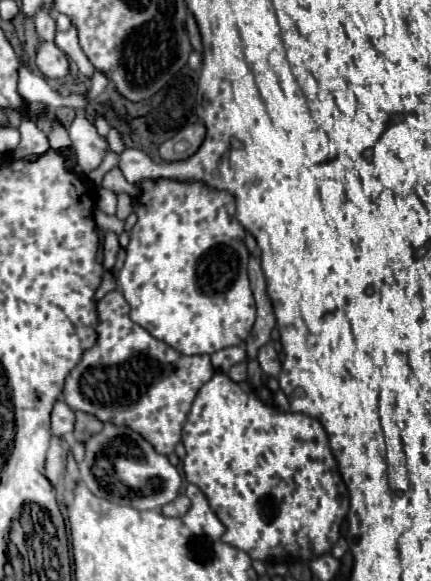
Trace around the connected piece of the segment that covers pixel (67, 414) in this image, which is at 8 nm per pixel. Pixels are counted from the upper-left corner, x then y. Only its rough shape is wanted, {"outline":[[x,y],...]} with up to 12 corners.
{"outline":[[59,398],[51,412],[51,430],[65,436],[73,430],[75,414]]}

